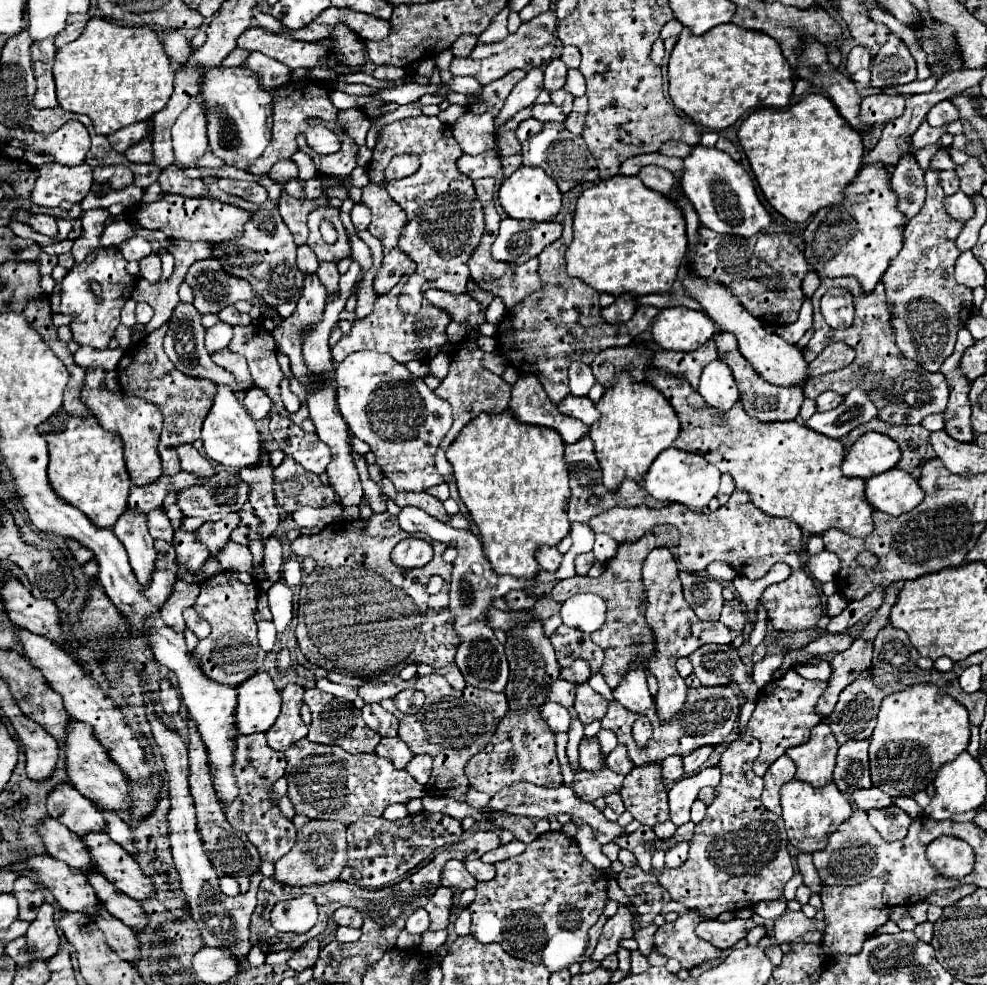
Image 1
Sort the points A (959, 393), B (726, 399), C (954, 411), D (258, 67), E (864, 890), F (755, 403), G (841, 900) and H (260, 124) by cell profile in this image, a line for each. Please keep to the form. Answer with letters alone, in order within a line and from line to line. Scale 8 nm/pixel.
A C
B
D
E G
F
H

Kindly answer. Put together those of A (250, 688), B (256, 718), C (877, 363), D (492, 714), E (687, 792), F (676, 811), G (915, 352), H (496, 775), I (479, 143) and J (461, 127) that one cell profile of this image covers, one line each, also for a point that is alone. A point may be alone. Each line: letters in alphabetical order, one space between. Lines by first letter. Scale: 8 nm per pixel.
A B
C
D
E F
G
H
I J

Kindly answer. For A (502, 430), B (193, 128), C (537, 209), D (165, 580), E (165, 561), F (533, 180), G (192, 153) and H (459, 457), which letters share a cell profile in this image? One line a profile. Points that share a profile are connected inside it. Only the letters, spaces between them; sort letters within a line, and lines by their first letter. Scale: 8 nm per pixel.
A H
B G
C F
D
E

